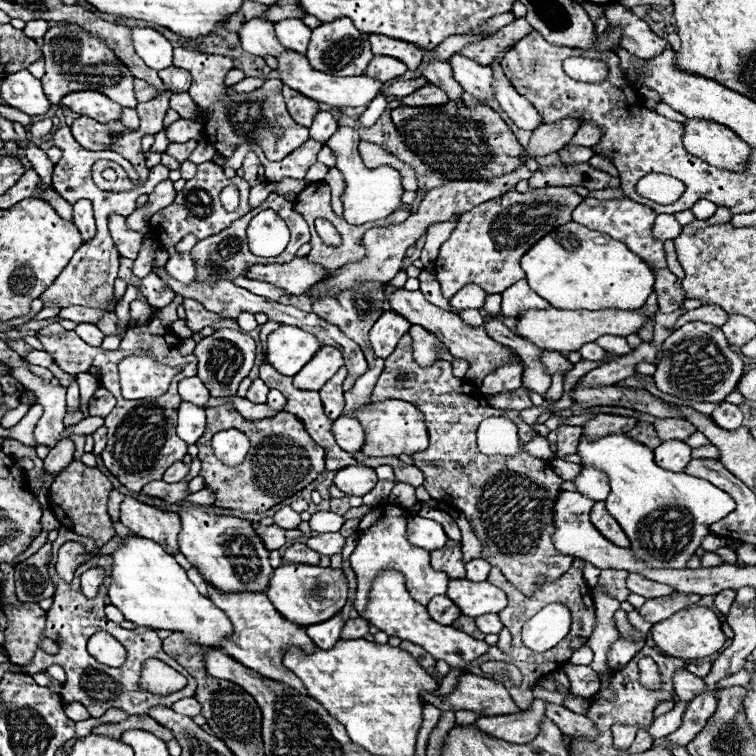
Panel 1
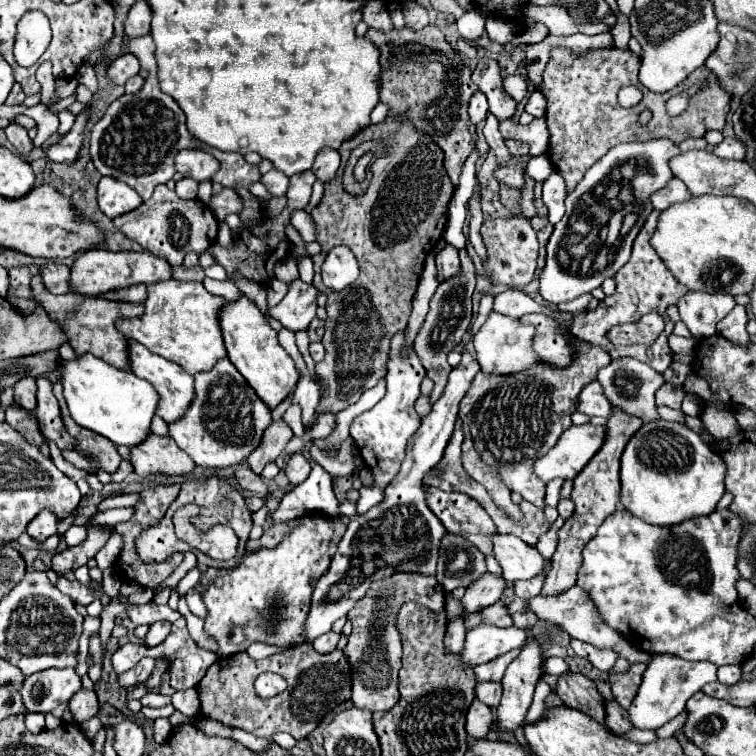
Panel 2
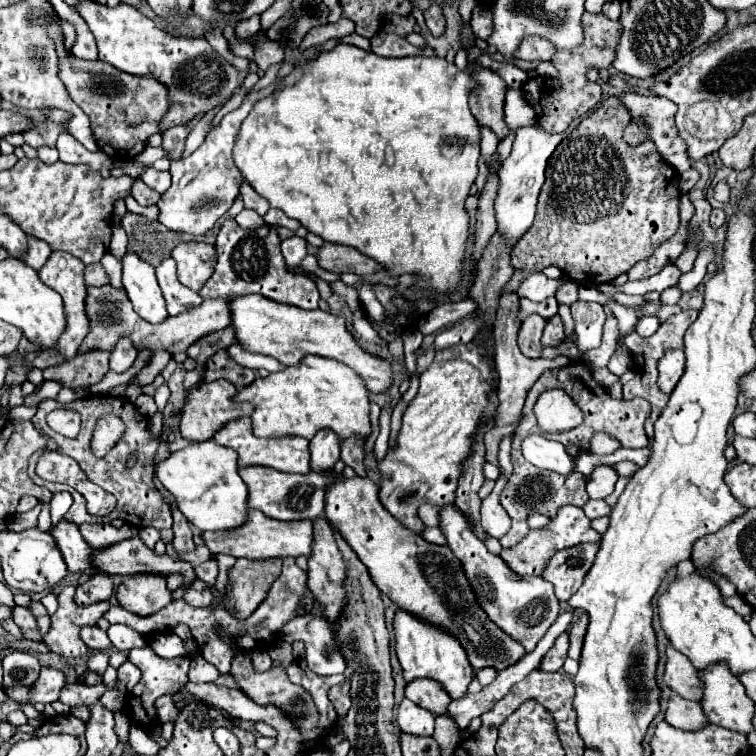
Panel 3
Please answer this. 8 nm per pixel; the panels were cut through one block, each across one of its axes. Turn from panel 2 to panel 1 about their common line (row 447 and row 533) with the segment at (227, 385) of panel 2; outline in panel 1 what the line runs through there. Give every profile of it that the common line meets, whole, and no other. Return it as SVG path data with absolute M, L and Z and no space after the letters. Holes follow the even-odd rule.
M182 506L178 514L182 522L178 534L180 552L190 560L194 568L200 570L204 580L218 584L222 592L266 592L272 572L272 566L268 564L268 550L248 520L222 516L192 506Z

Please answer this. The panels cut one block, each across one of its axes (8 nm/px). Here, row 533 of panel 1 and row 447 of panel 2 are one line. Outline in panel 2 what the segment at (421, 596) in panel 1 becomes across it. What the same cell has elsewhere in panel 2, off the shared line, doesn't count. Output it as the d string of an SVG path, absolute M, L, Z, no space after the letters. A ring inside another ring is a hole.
M406 330L397 333L392 340L390 346L390 356L388 356L388 374L384 376L386 382L386 396L368 412L356 416L350 424L350 436L356 442L356 448L360 452L360 456L364 458L364 464L368 466L368 470L374 476L376 486L374 488L366 488L362 486L360 498L356 502L356 510L358 514L366 514L372 506L382 502L384 496L384 488L390 484L390 480L396 476L402 460L404 460L404 452L406 452L406 444L408 438L414 434L414 430L418 430L420 426L420 416L418 416L414 405L418 396L420 396L420 384L426 376L426 370L422 368L418 354L414 350L414 346L408 346L406 342L408 332Z

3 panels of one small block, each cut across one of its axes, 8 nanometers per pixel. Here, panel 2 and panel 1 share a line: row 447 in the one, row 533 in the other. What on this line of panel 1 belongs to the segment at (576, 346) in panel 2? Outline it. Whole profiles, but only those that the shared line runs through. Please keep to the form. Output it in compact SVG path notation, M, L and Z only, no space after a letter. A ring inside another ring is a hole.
M404 334L394 352L386 358L386 368L372 392L372 402L400 398L414 404L424 414L430 446L414 454L414 464L438 466L418 466L426 476L422 486L428 486L432 498L446 500L462 510L482 542L482 558L500 568L518 590L532 594L538 576L546 576L546 580L558 578L572 564L572 556L558 552L552 544L554 504L562 492L564 480L556 476L550 460L526 452L518 456L480 454L476 448L476 428L484 418L510 418L518 426L522 442L532 440L534 430L522 422L518 414L490 408L482 396L476 396L474 390L466 392L464 386L470 384L454 378L450 362L446 360L438 360L438 364L430 368L418 368L418 364L414 364L410 336Z

